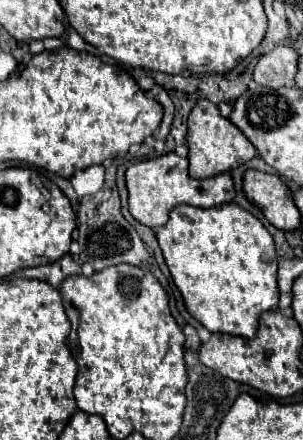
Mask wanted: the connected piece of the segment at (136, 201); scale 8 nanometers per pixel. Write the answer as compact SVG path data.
M174 152L130 166L126 170L126 186L128 186L132 216L152 230L160 230L168 222L170 210L174 210L174 206L190 204L198 208L212 208L218 204L228 204L236 196L230 174L220 174L208 180L196 180L188 174L188 160L180 158Z

